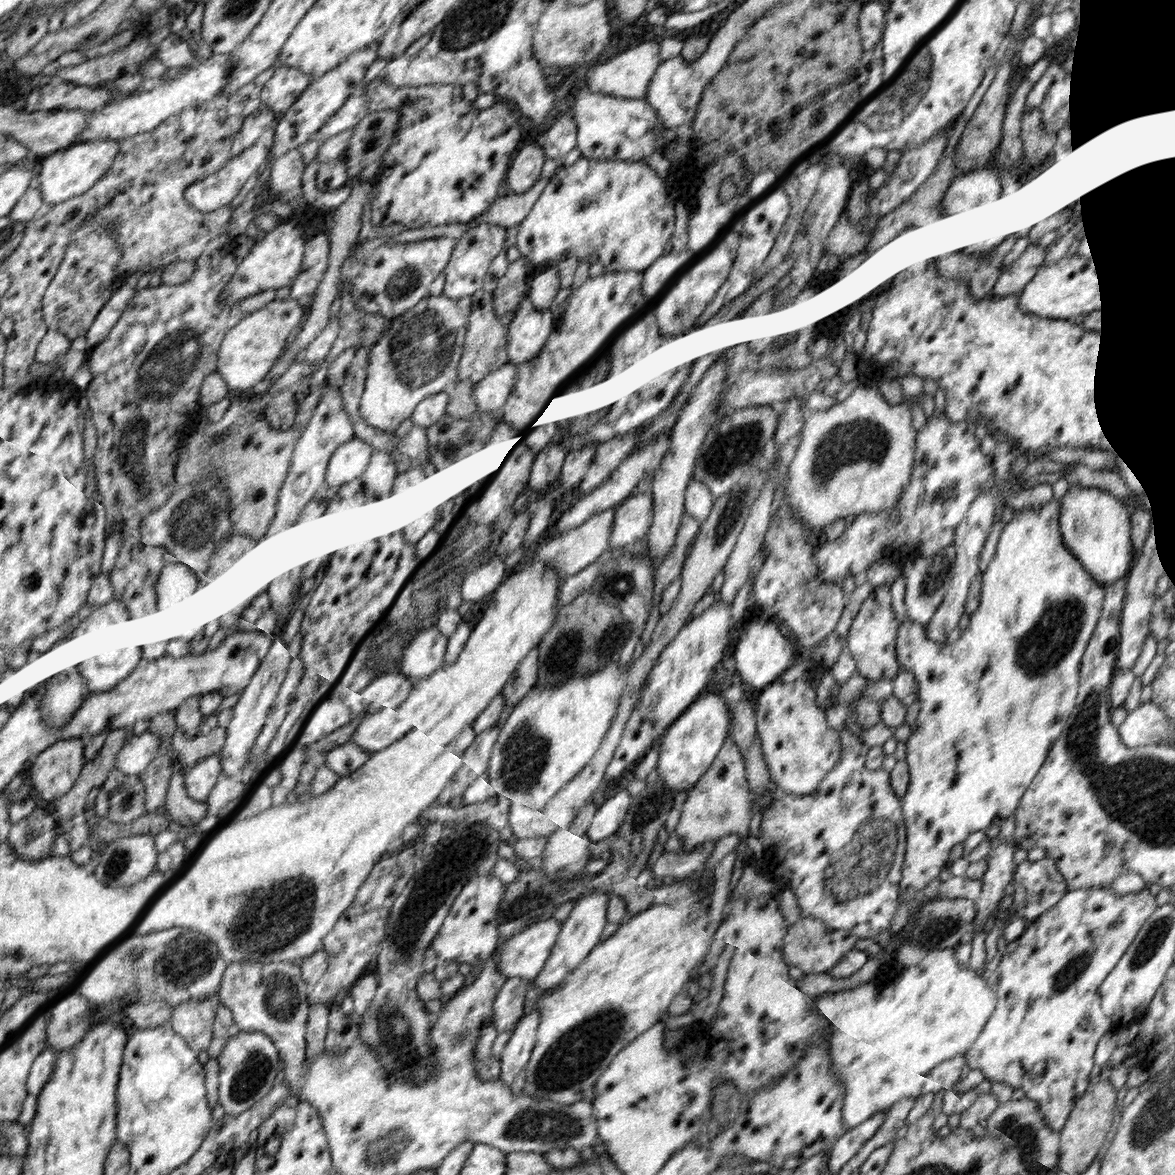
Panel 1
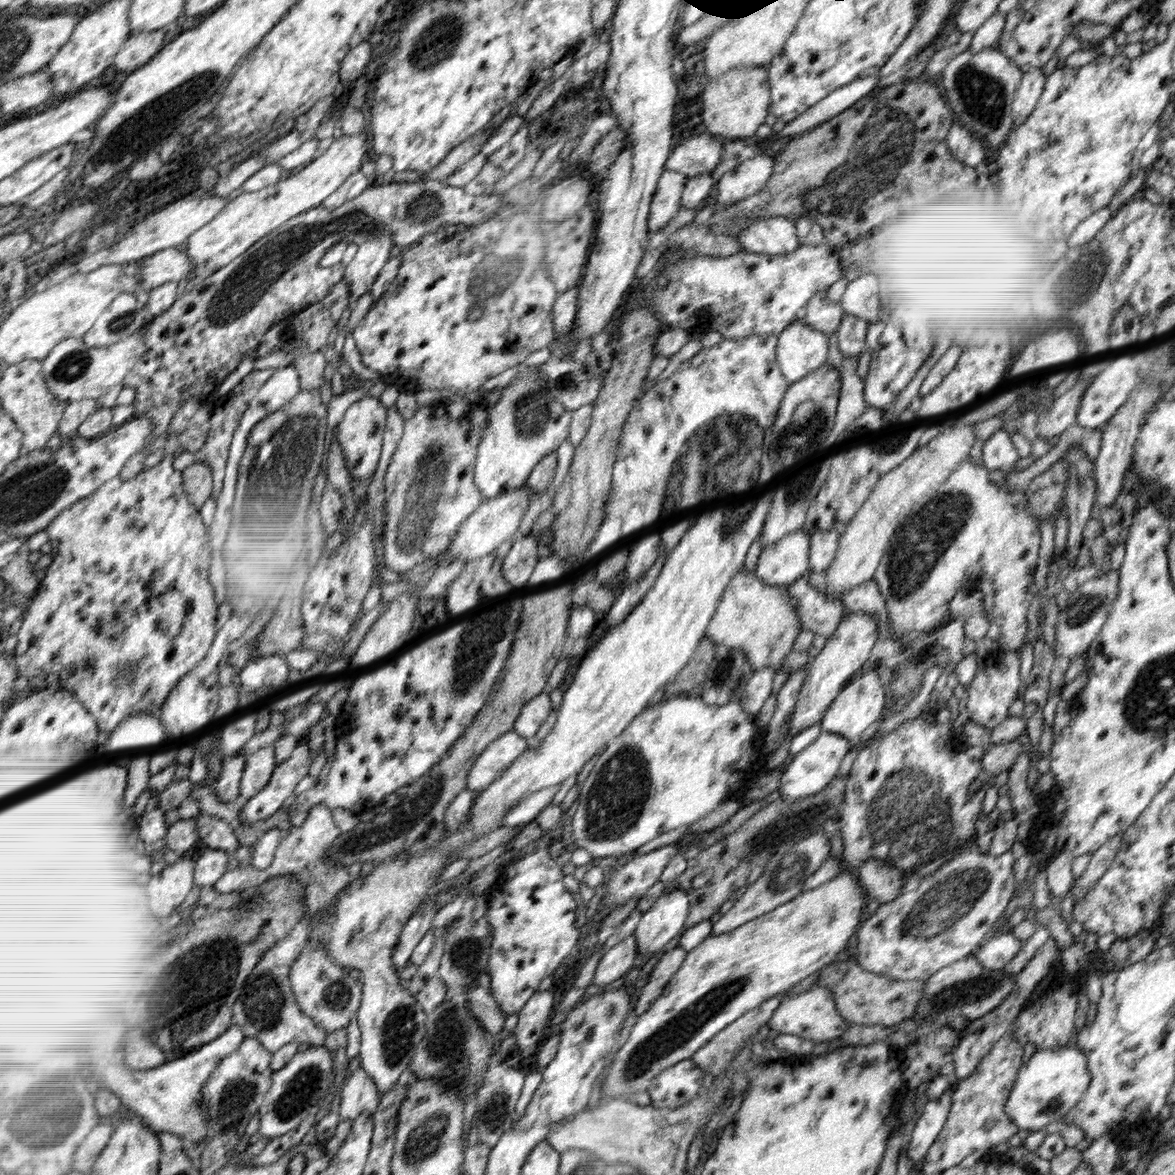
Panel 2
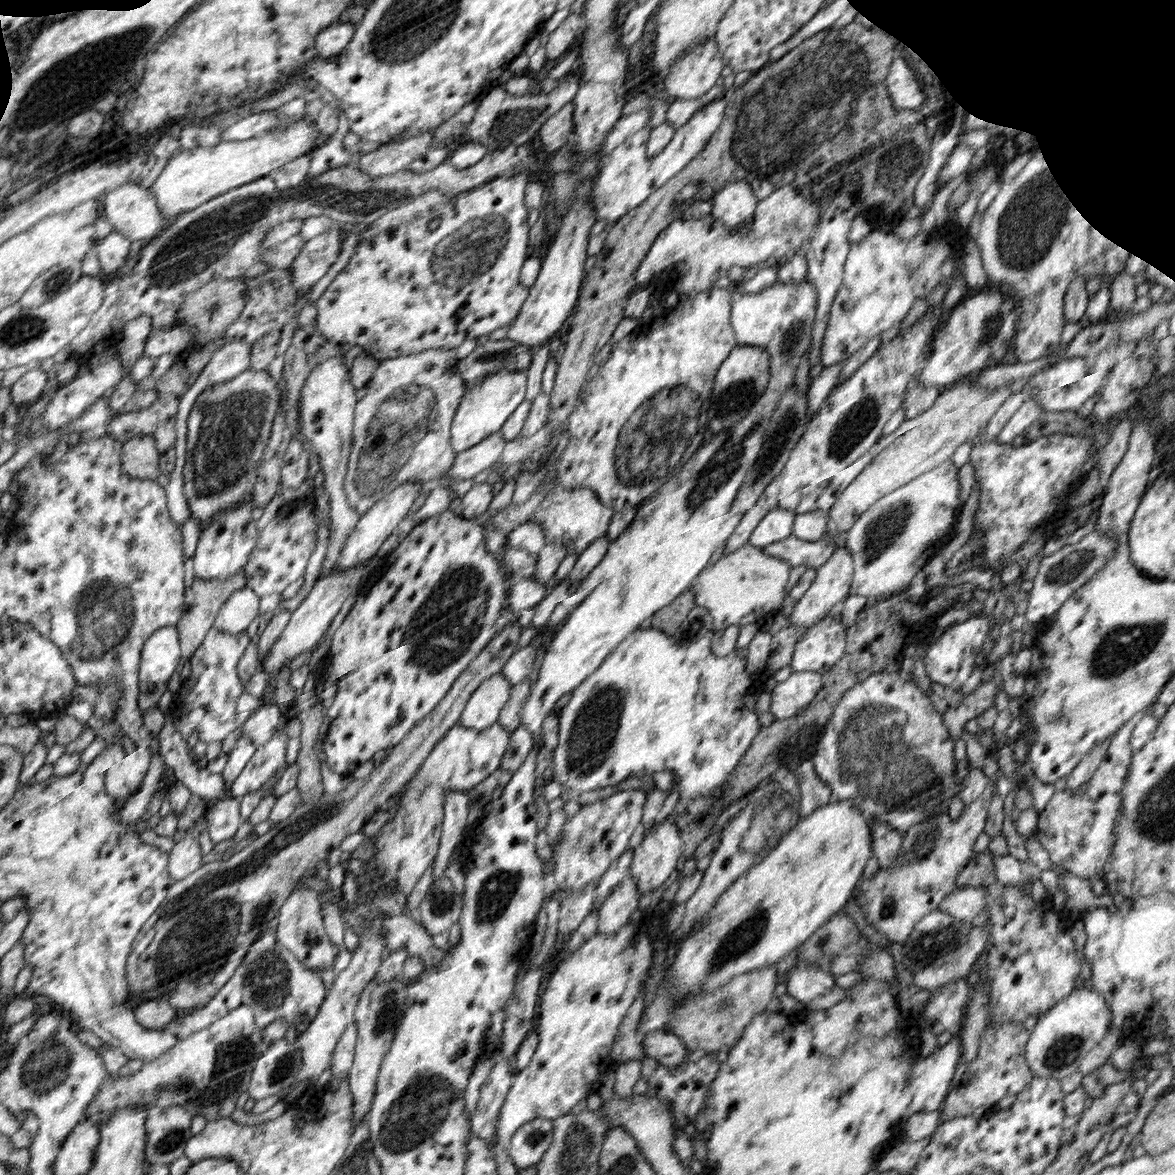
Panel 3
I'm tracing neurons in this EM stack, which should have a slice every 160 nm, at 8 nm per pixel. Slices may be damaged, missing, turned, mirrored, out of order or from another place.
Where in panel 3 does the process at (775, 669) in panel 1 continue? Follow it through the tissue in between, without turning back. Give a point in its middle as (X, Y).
(823, 645)

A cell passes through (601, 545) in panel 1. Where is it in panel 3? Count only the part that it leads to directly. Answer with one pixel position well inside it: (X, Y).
(746, 588)

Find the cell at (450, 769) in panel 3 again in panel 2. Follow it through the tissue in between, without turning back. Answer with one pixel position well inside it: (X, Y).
(525, 812)

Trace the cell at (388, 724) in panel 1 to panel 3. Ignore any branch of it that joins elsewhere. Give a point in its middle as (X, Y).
(485, 707)

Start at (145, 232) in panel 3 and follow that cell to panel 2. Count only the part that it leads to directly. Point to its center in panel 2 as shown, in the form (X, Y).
(172, 265)

